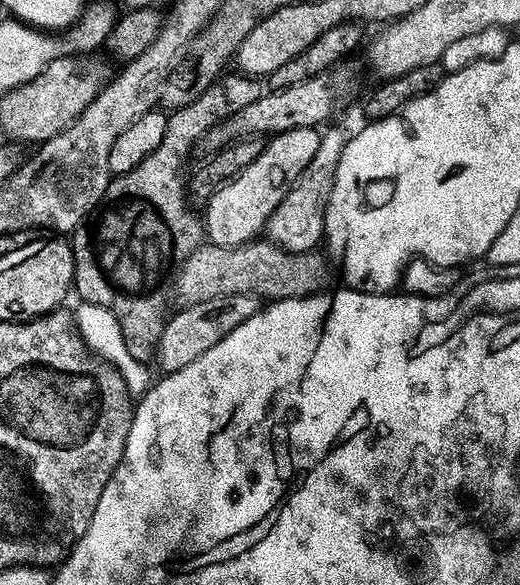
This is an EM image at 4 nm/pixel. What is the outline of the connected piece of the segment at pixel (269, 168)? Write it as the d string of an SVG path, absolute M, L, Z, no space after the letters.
M295 128L275 133L265 143L262 154L258 154L258 158L254 158L254 162L250 162L250 166L246 166L242 174L238 174L230 182L223 184L206 201L205 208L208 209L202 212L202 219L207 239L223 248L239 248L242 244L255 241L267 229L268 219L274 214L274 210L280 205L284 195L295 186L306 170L306 166L310 166L310 158L314 158L315 152L318 151L320 137L321 133L316 128Z

